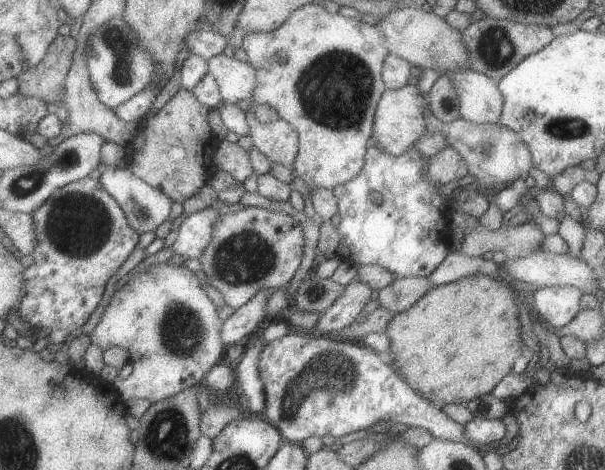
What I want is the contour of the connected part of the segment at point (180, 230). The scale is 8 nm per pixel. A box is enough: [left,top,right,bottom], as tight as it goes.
[170,207,220,259]

